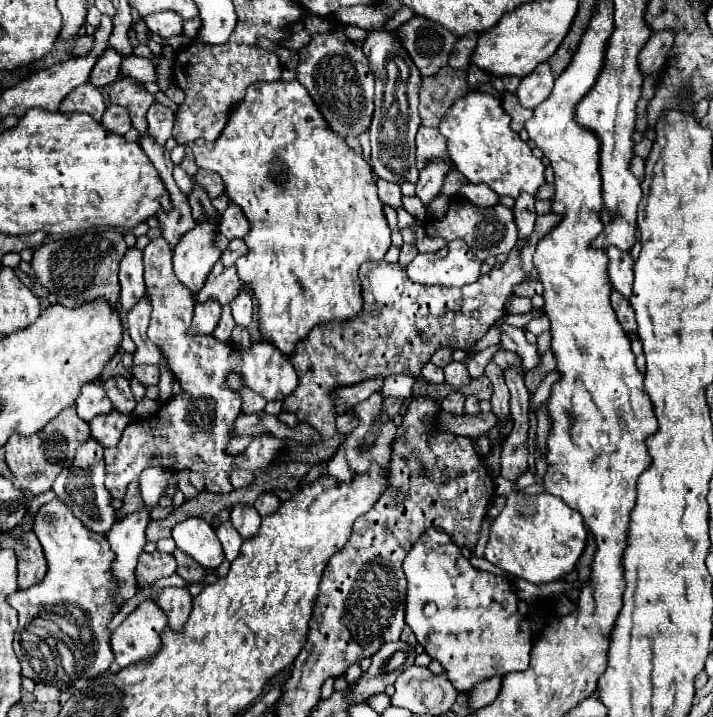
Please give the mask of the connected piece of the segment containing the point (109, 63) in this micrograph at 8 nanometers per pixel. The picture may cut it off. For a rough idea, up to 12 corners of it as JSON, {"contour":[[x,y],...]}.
{"contour":[[107,47],[91,71],[95,87],[107,87],[119,79],[121,55]]}

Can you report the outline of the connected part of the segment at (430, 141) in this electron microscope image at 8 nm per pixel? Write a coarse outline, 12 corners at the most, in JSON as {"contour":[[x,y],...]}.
{"contour":[[419,127],[415,137],[417,161],[443,157],[445,139],[433,127]]}

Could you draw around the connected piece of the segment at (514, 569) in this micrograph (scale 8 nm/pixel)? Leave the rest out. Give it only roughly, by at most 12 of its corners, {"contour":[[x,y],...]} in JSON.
{"contour":[[515,491],[485,559],[541,585],[585,549],[579,511]]}

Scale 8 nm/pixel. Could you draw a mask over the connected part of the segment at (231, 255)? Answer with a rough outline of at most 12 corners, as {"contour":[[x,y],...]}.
{"contour":[[233,239],[221,253],[225,267],[235,265],[245,255],[243,239]]}

